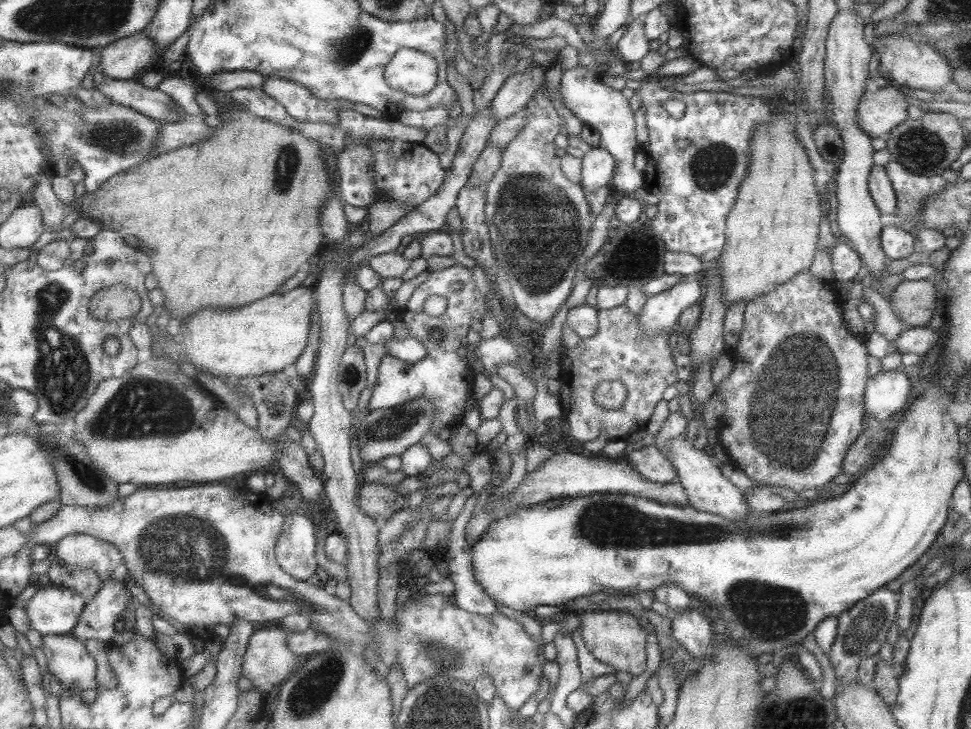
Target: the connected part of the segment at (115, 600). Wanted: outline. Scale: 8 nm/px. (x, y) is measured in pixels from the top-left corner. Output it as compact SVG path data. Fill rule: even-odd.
M113 574L102 585L98 592L89 598L88 605L81 613L76 629L71 633L74 637L85 640L97 639L106 644L111 642L115 634L115 624L123 612L127 612L131 593L127 591L120 574Z

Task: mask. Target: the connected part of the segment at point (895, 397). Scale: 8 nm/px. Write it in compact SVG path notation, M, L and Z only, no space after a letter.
M900 369L880 371L865 381L862 396L863 420L887 422L895 412L905 406L909 394L909 379Z

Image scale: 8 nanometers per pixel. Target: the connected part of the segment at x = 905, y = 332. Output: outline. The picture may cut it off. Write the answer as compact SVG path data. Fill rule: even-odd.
M903 327L891 347L900 355L915 354L920 358L929 349L935 347L939 338L941 339L942 335L932 328Z

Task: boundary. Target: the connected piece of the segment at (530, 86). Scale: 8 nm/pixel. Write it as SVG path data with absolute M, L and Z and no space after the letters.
M534 65L521 74L509 76L490 102L492 120L497 123L522 110L532 92L543 85L545 71L545 68Z

